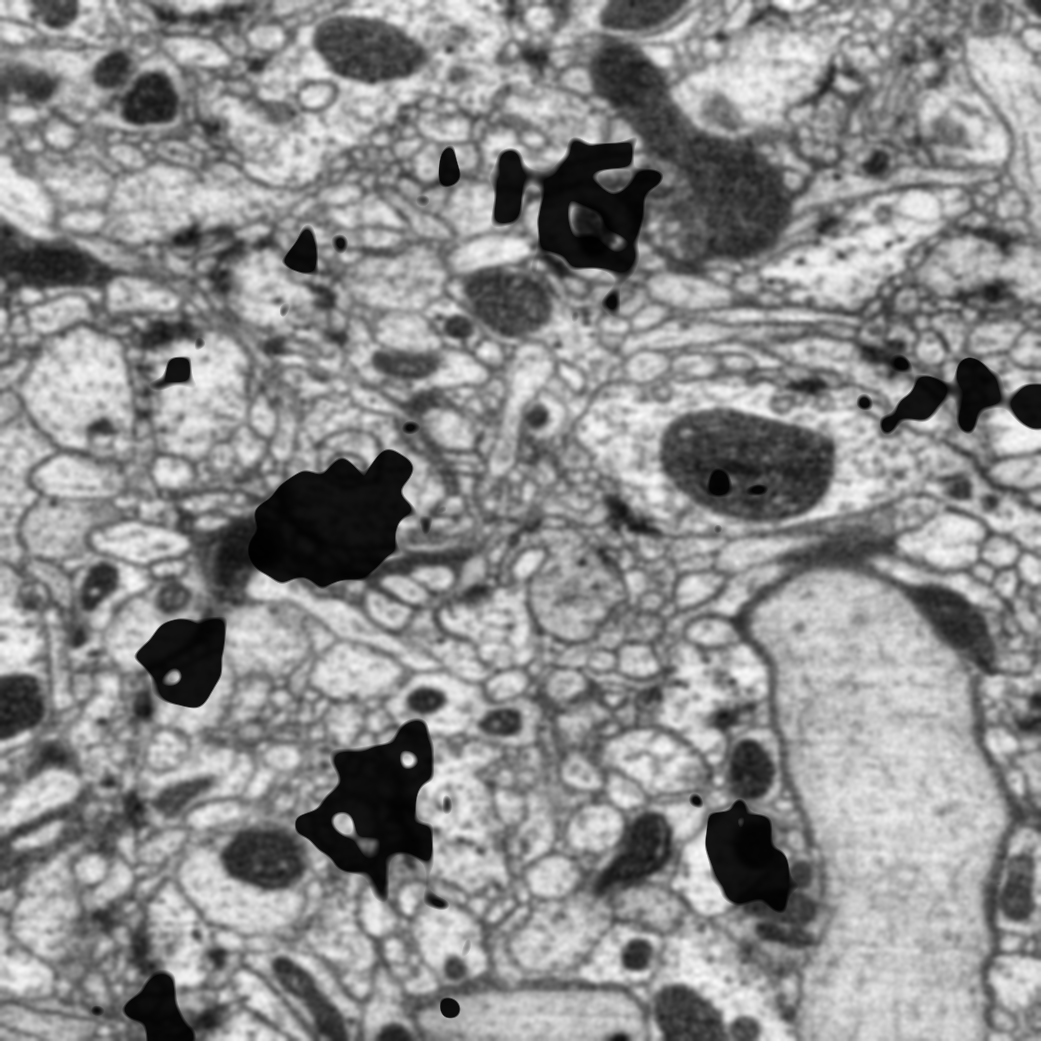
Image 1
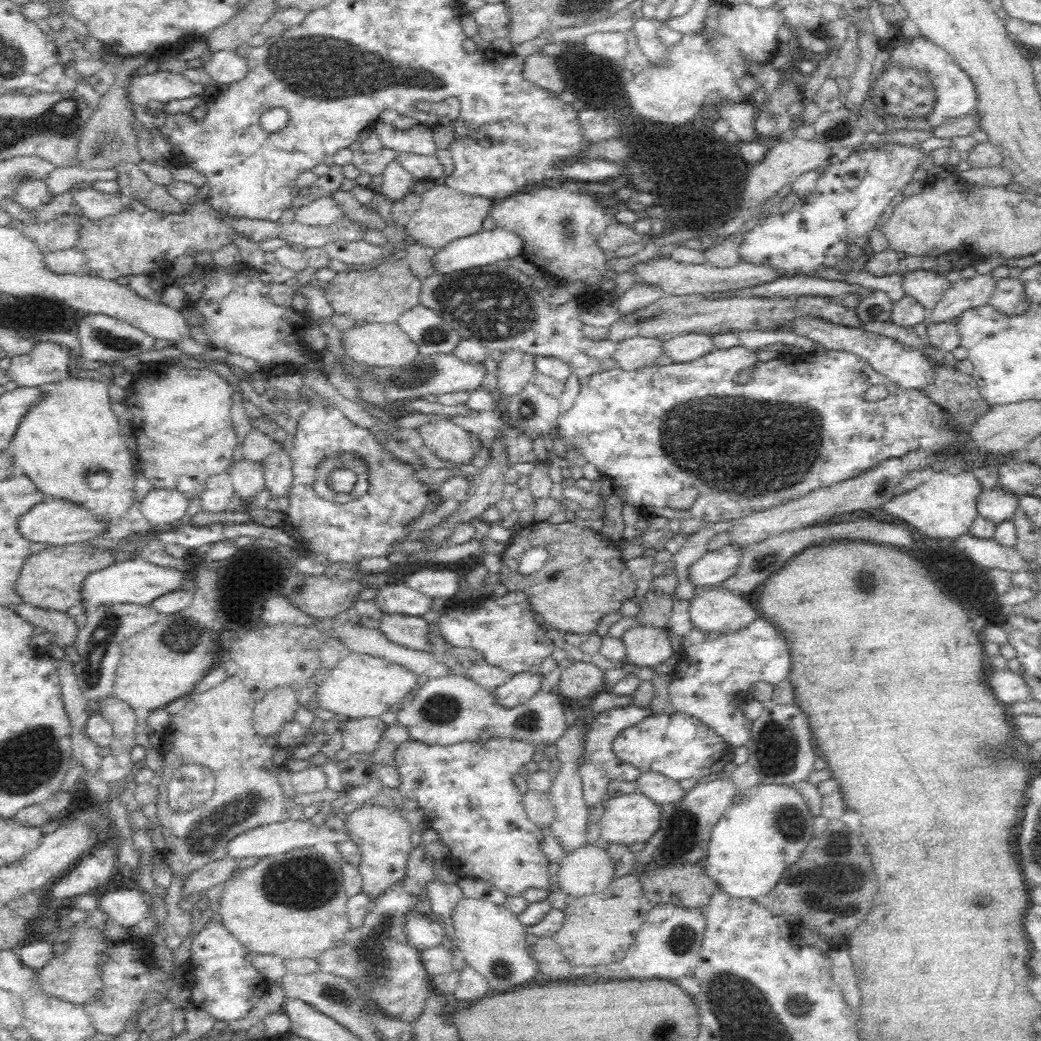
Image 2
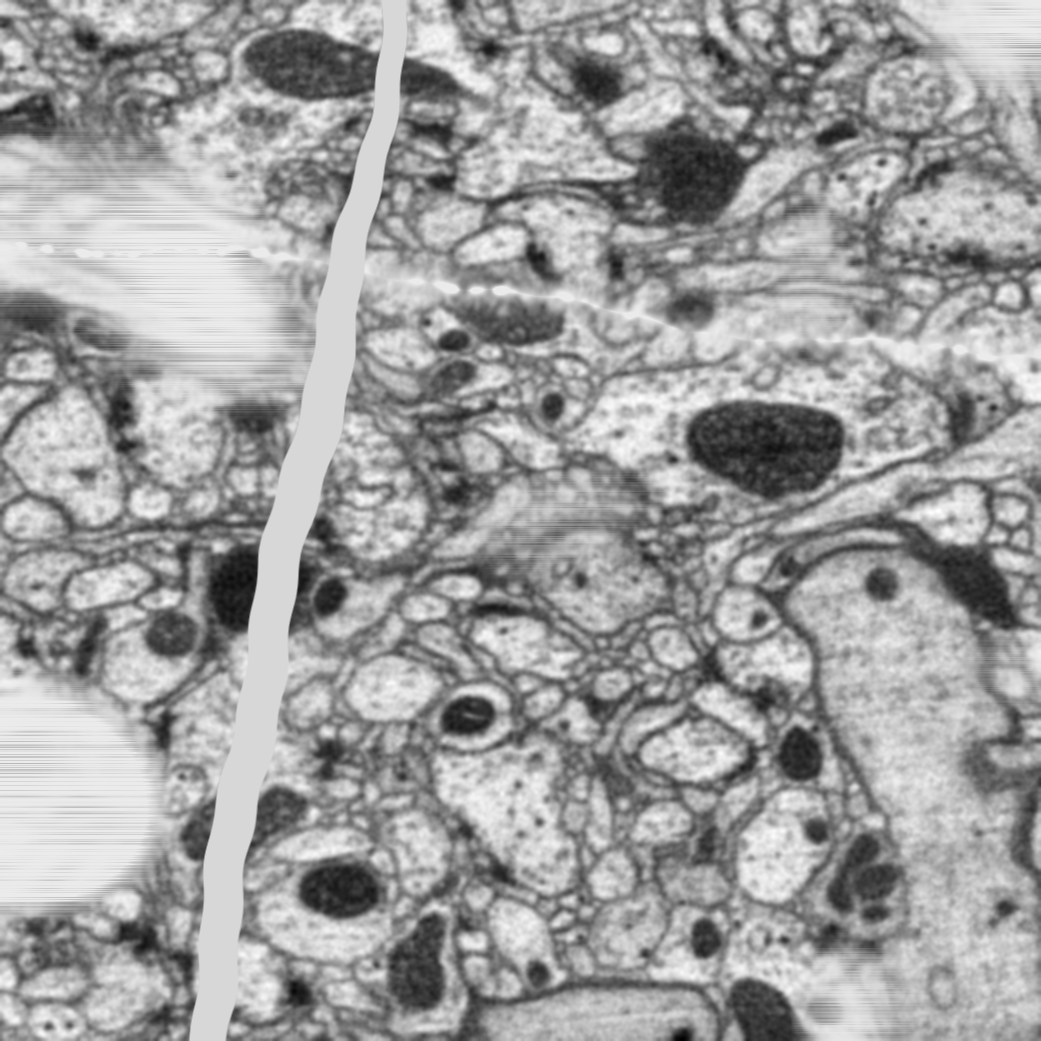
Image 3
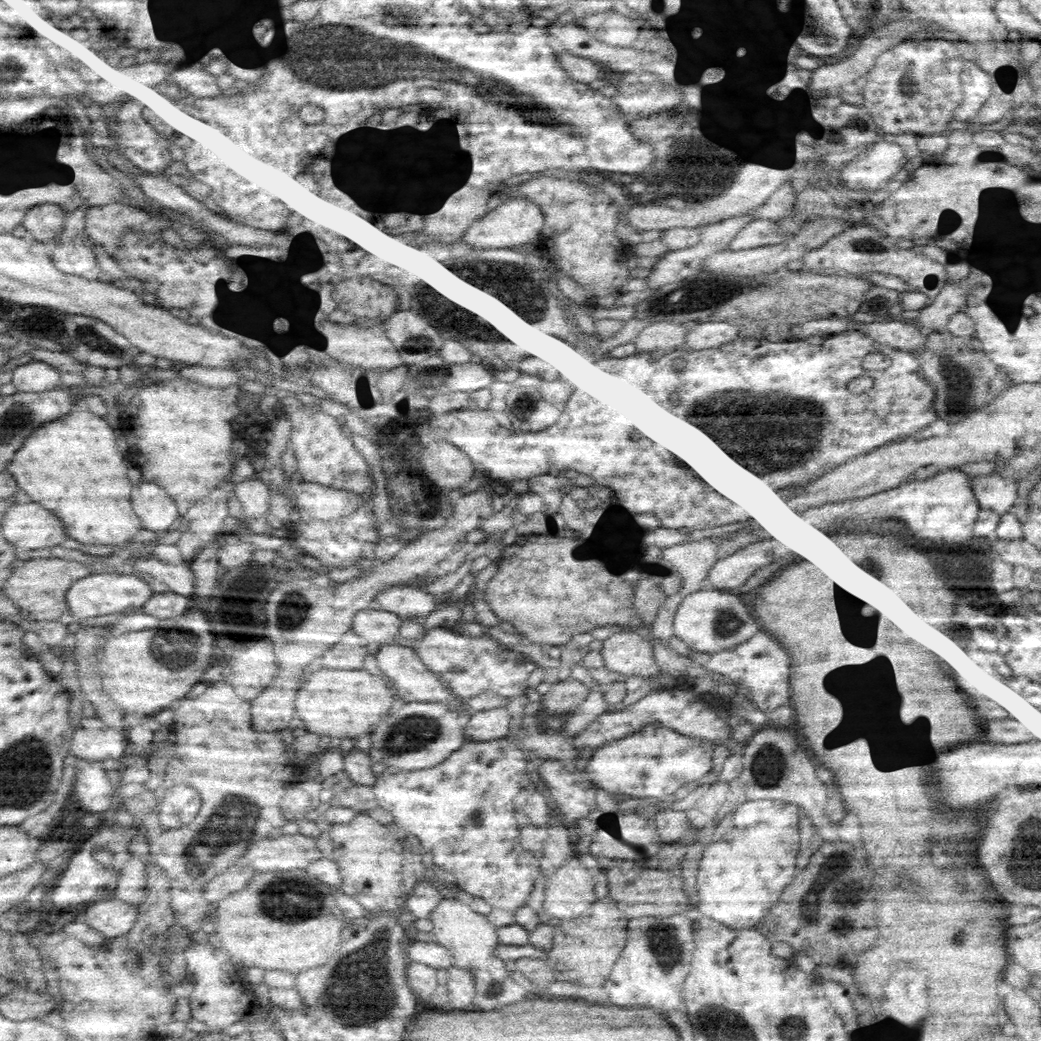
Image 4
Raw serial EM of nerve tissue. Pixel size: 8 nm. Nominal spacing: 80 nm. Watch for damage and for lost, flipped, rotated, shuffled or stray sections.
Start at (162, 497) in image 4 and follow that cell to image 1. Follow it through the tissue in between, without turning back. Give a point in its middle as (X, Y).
(174, 475)

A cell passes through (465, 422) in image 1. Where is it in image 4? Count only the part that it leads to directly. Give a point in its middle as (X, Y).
(447, 468)

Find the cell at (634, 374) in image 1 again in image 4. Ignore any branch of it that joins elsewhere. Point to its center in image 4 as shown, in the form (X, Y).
(656, 338)

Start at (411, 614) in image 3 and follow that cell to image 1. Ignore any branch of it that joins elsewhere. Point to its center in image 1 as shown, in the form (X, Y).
(407, 590)

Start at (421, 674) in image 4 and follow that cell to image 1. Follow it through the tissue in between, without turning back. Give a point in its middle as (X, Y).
(383, 610)

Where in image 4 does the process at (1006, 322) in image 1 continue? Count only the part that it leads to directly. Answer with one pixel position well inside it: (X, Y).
(954, 295)

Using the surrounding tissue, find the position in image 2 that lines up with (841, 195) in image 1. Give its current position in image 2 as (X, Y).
(806, 164)

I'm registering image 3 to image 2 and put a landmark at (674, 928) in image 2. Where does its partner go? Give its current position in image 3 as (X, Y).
(697, 932)

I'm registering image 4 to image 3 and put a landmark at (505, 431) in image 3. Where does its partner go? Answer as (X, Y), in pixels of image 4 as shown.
(472, 437)

